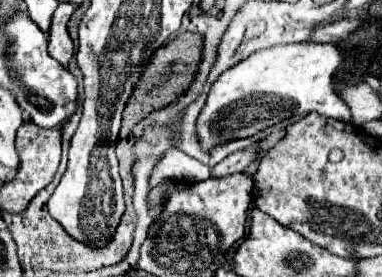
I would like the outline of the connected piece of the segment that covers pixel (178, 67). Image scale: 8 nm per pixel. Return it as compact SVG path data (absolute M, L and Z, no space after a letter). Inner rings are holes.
M185 32L155 52L155 56L151 58L151 64L147 66L147 70L139 78L139 84L137 84L135 92L131 94L131 100L127 102L127 106L123 110L123 124L119 130L119 138L125 138L131 132L131 128L141 118L145 118L149 112L175 102L185 92L193 74L197 72L197 64L201 58L201 44L203 44L203 38L199 34Z

